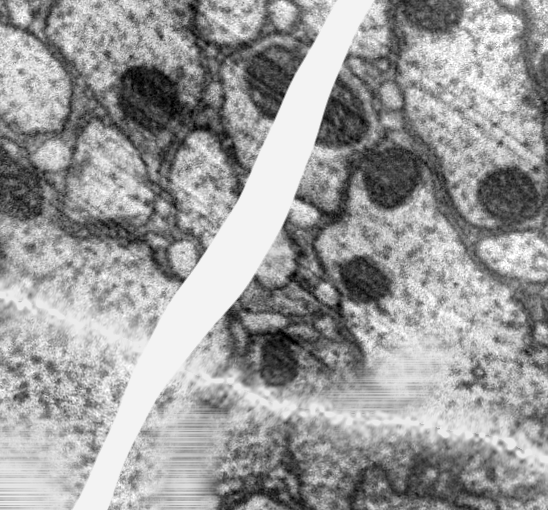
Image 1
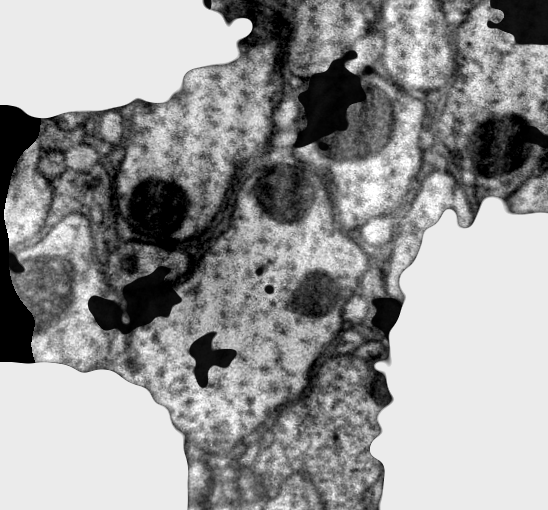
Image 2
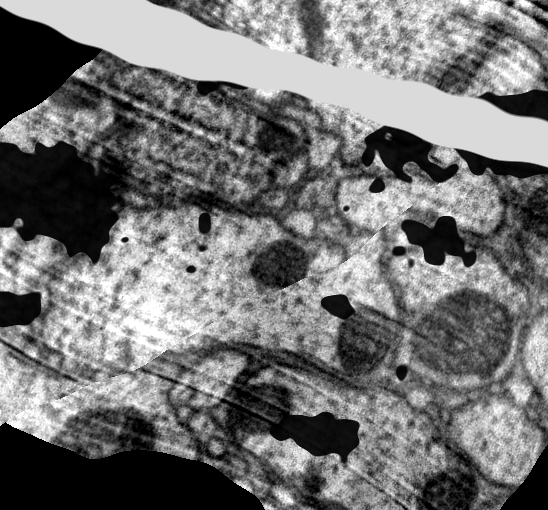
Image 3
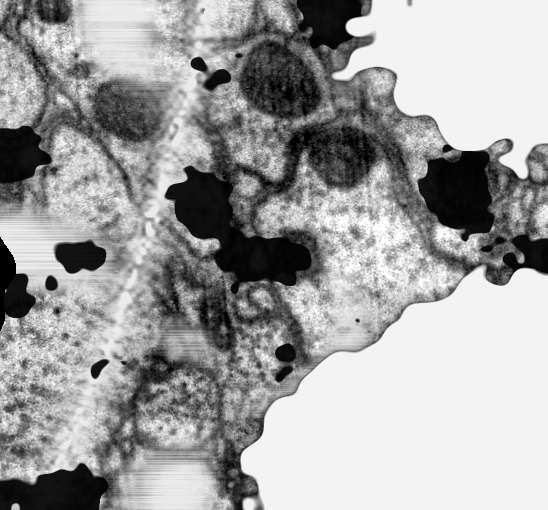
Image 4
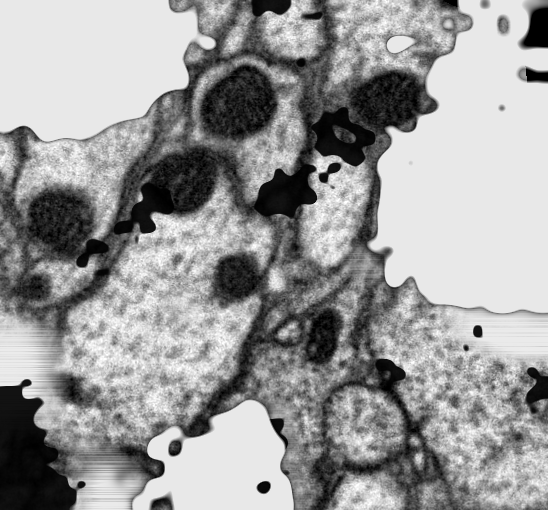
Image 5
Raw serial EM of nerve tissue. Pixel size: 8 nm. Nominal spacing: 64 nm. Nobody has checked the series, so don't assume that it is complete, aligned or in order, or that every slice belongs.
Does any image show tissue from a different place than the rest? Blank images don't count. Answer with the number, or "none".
none

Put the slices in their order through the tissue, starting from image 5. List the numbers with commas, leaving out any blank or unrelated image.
5, 4, 2, 1, 3

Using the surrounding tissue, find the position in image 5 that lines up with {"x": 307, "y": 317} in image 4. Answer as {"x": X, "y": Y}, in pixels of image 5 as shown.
{"x": 228, "y": 344}

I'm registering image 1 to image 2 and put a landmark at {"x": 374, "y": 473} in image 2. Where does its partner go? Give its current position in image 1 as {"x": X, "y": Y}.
{"x": 292, "y": 449}

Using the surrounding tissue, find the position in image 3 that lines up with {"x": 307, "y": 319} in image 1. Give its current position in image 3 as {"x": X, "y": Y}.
{"x": 300, "y": 188}

